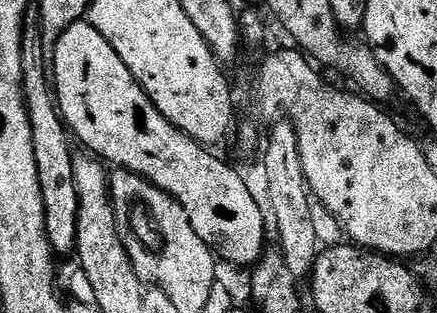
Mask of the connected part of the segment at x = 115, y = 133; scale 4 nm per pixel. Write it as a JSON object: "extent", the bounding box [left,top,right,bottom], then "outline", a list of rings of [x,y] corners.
{"extent":[52,21,267,268],"outline":[[[80,21],[70,25],[66,32],[63,33],[55,49],[55,69],[52,75],[55,80],[55,99],[59,104],[60,114],[63,116],[64,122],[67,124],[68,130],[74,135],[77,134],[77,139],[82,143],[80,145],[86,152],[92,153],[97,159],[104,161],[111,165],[114,163],[114,168],[121,171],[129,171],[131,174],[140,176],[144,182],[153,184],[161,192],[165,192],[169,197],[173,198],[175,202],[186,210],[187,217],[191,221],[191,229],[195,229],[195,233],[199,233],[201,240],[213,251],[214,256],[226,259],[229,263],[234,263],[237,267],[252,268],[257,260],[261,258],[263,252],[266,250],[265,244],[265,219],[267,223],[267,215],[264,211],[261,212],[261,207],[257,204],[257,199],[253,196],[251,188],[245,184],[245,179],[233,167],[228,167],[223,160],[217,155],[212,155],[208,146],[198,143],[192,139],[187,132],[183,132],[172,124],[171,121],[163,115],[156,107],[156,105],[149,99],[148,93],[137,83],[131,70],[120,59],[119,54],[111,47],[107,40],[105,40],[88,21]]]}

